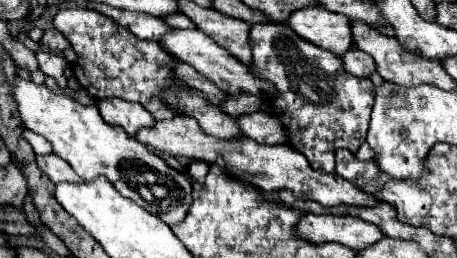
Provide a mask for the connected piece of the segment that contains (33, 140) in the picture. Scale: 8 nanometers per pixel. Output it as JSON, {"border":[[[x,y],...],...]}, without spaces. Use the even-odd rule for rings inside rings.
{"border":[[[24,128],[22,136],[30,143],[36,155],[53,154],[51,144],[41,135]]]}

